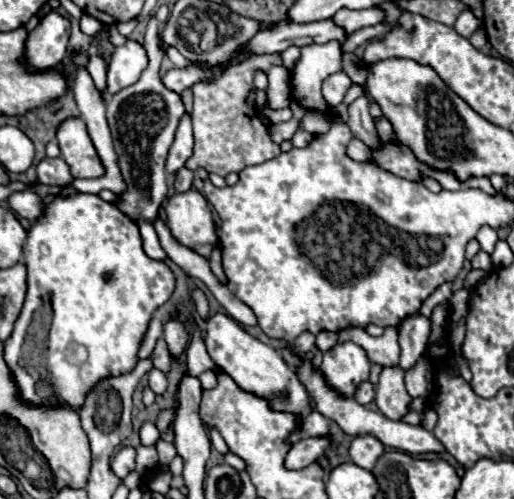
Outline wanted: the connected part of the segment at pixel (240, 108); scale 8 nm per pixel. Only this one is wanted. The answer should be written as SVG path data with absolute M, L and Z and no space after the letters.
M264 54L248 58L242 64L234 64L222 76L212 82L200 82L192 88L194 92L194 154L186 162L186 168L196 170L198 166L214 172L218 176L228 176L230 172L240 172L246 166L262 164L280 154L280 146L272 144L264 126L260 124L256 112L246 104L246 94L254 86L252 76L256 70L268 72L272 64L280 64L280 54Z

